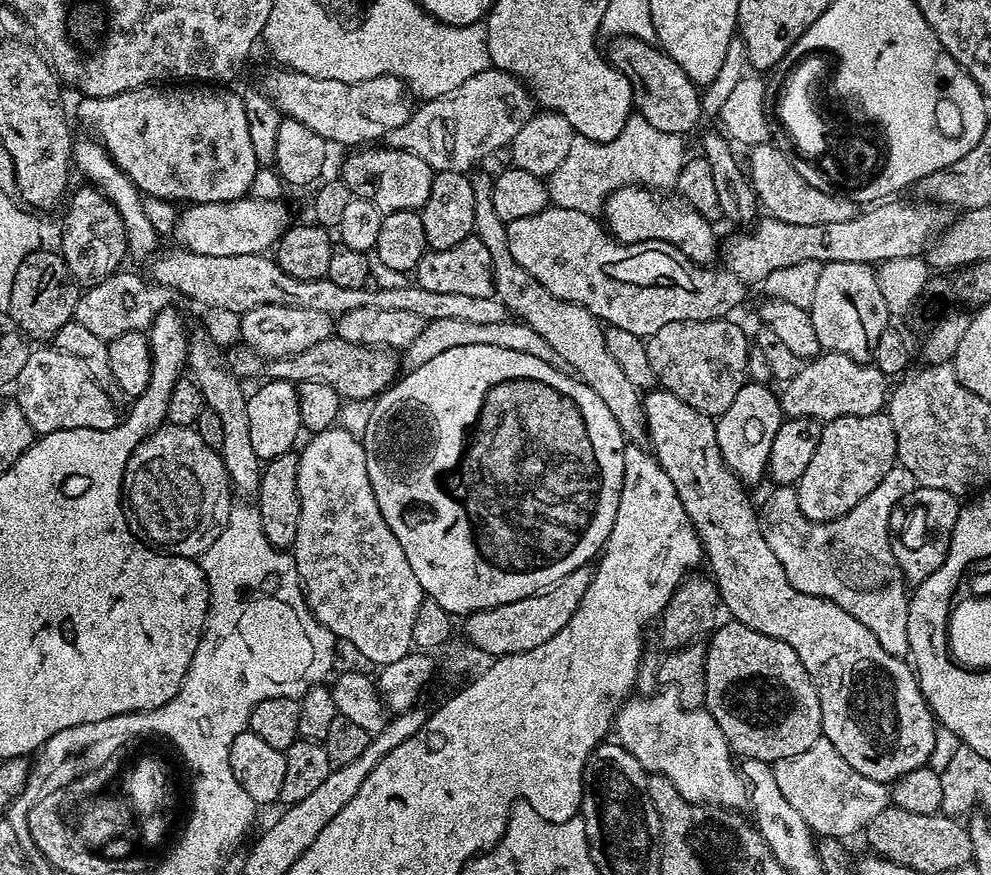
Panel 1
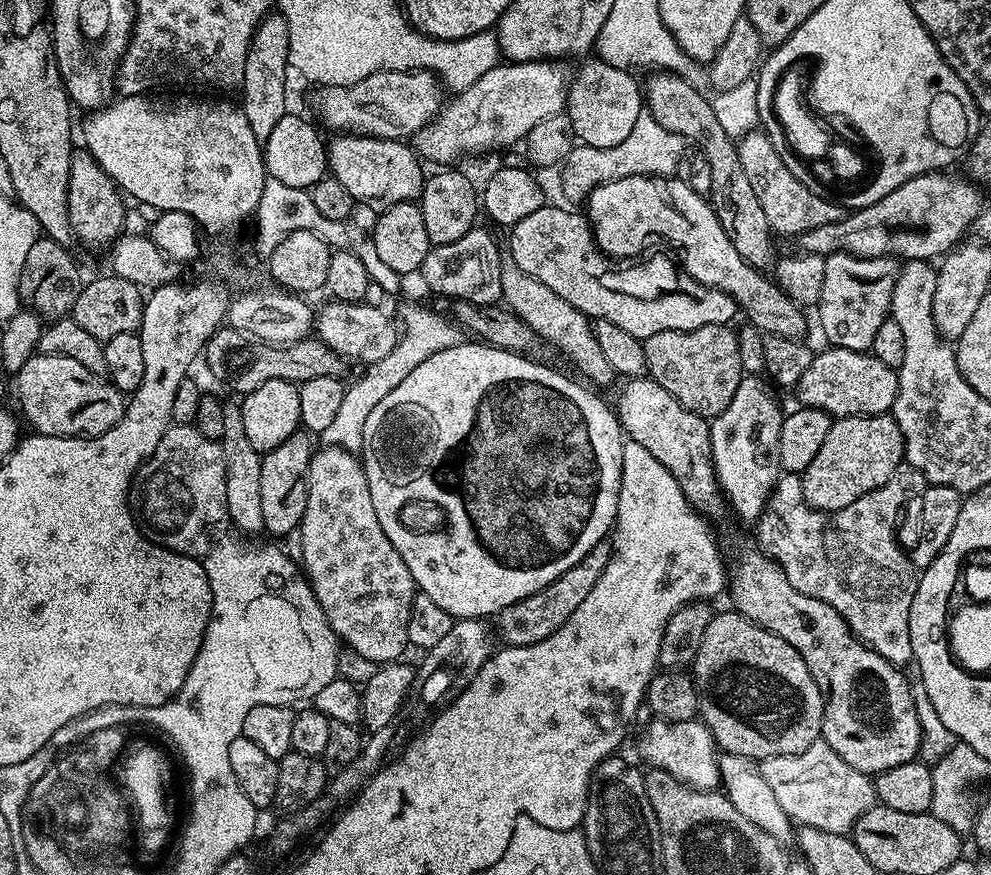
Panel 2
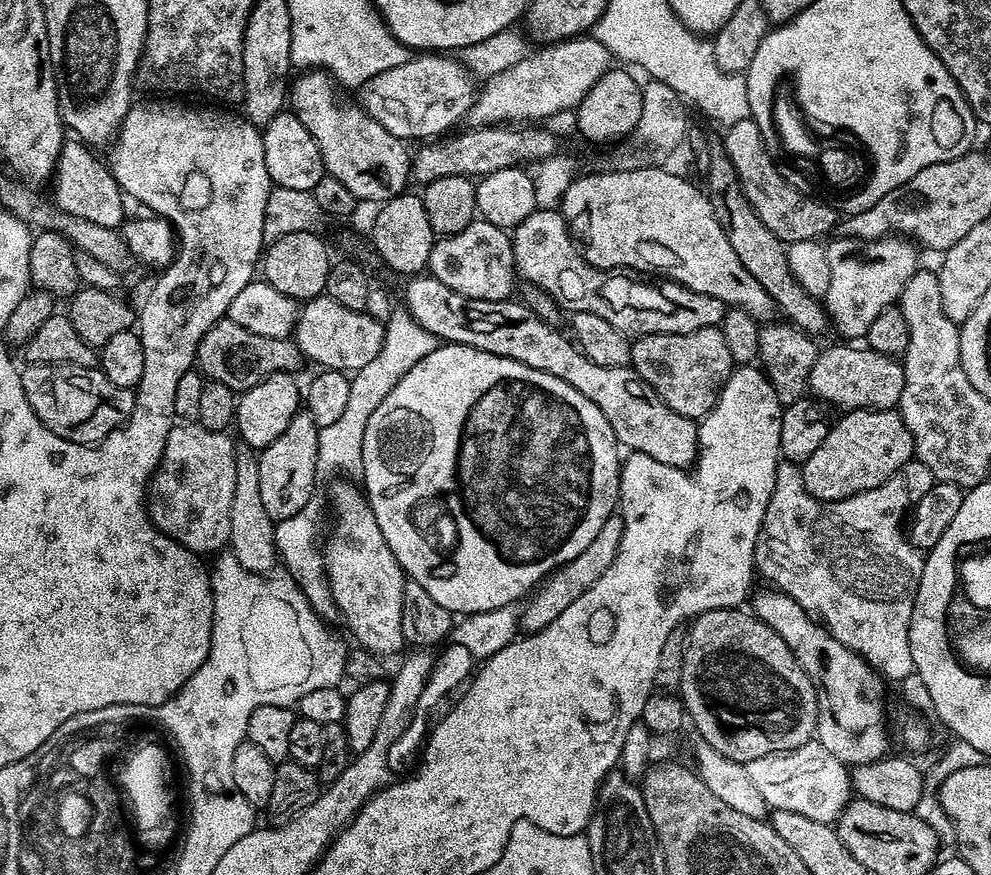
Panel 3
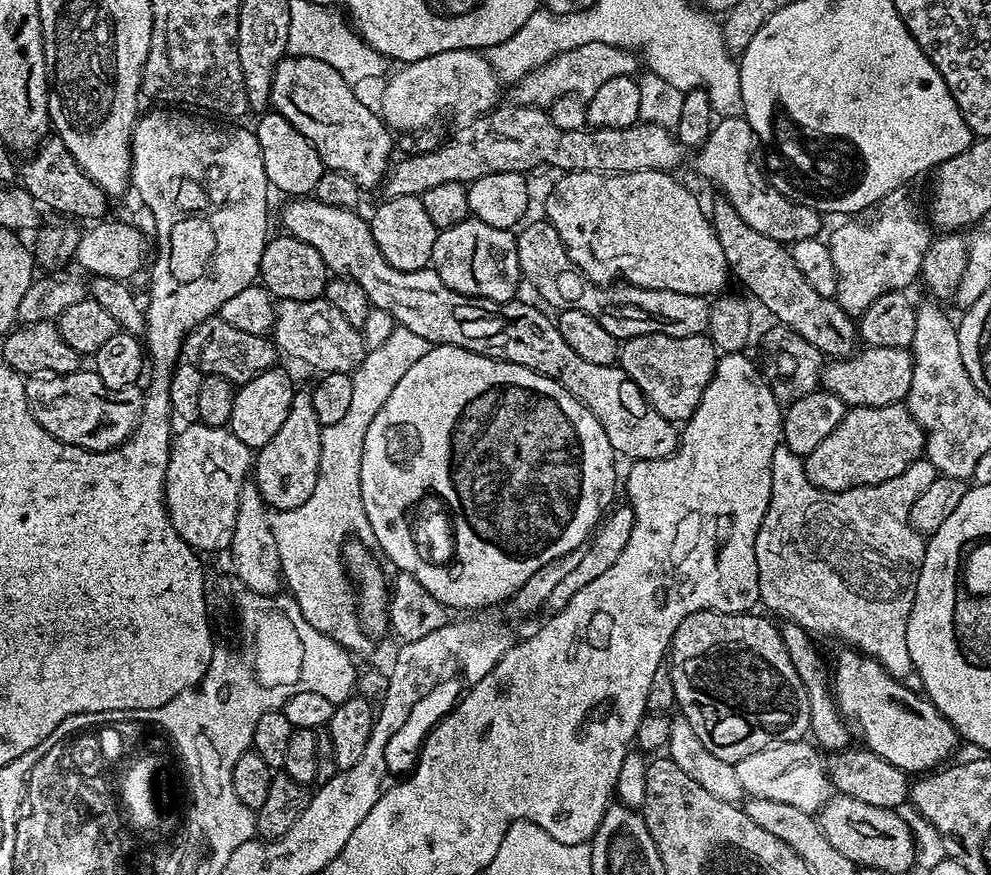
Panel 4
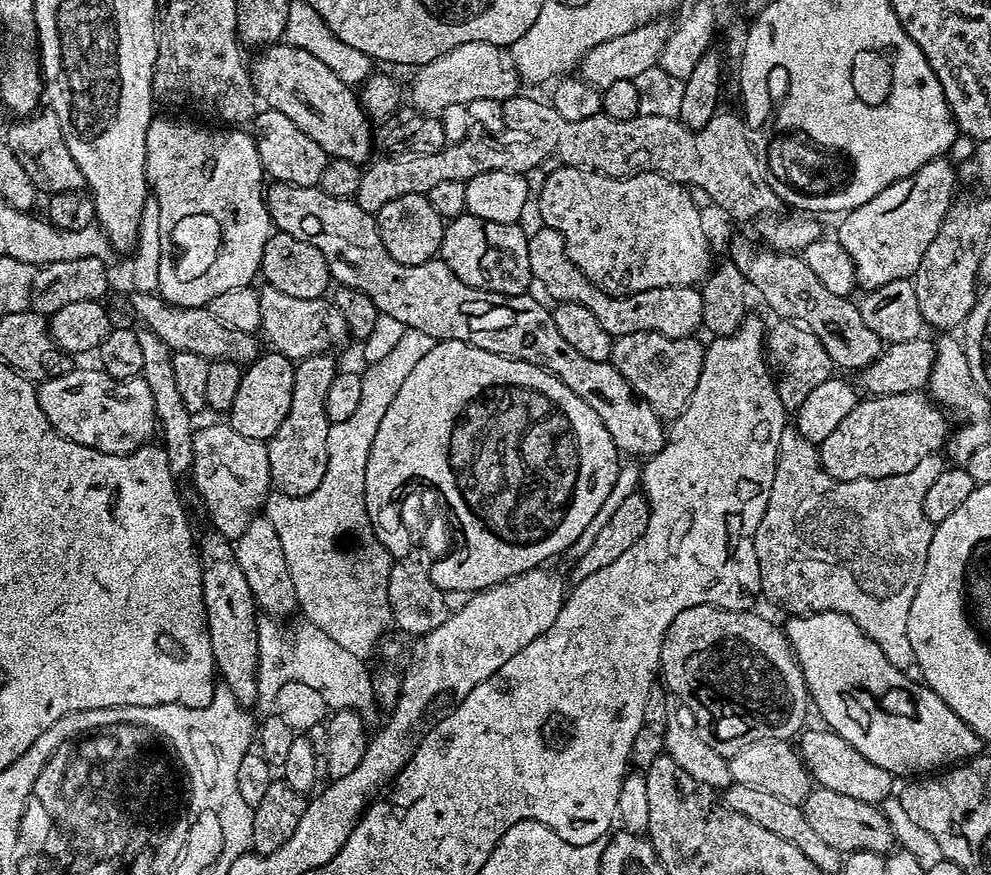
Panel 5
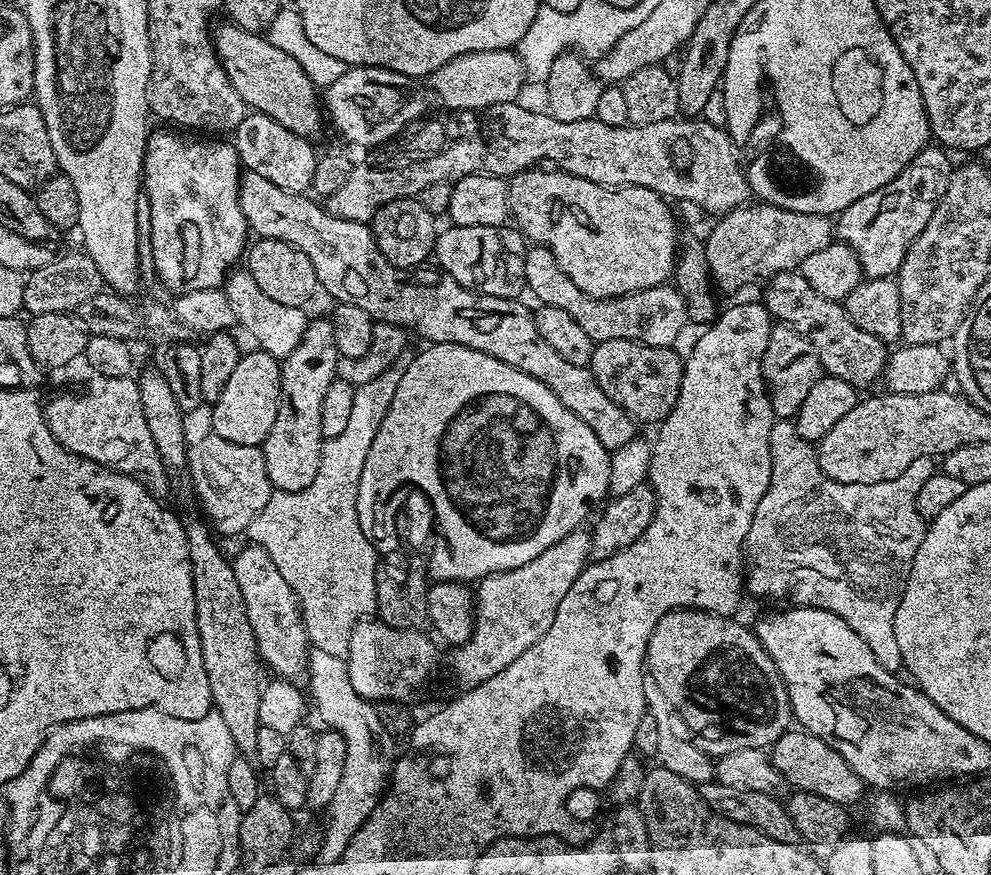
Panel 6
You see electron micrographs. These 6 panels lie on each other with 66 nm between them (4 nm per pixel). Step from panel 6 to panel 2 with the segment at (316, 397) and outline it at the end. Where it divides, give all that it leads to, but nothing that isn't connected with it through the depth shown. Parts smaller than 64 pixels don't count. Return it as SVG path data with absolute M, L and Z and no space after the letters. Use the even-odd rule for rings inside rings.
M298 430L282 442L282 446L274 446L274 450L262 456L262 522L264 532L272 536L288 536L299 529L302 518L306 514L306 498L308 497L308 467L314 451L313 437L307 431Z

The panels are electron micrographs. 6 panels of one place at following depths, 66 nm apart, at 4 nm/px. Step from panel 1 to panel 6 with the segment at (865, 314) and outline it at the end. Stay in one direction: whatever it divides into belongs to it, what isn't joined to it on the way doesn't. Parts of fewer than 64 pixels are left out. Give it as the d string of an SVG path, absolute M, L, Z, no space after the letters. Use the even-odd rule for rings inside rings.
M925 147L922 153L923 159L928 159L925 164L913 163L895 176L886 188L866 194L866 198L858 198L858 202L839 213L839 239L856 249L863 260L863 271L869 277L895 277L906 263L916 241L929 231L945 203L948 189L952 187L954 168L952 172L951 162L940 160L944 156L943 147L932 147Z

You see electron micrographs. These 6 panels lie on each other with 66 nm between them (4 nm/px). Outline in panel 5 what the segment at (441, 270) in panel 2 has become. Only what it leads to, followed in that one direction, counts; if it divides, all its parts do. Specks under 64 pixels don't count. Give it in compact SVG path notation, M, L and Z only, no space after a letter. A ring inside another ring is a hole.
M467 214L447 221L439 259L466 286L506 297L523 296L529 291L528 284L531 285L533 279L528 258L529 233L520 227L519 223L486 222Z

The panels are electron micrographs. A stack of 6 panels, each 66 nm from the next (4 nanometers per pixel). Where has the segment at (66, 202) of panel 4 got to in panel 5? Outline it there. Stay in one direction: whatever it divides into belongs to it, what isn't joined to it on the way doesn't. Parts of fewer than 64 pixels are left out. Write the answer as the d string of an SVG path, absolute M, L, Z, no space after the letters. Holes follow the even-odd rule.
M43 107L28 117L16 120L4 136L4 142L10 146L18 162L34 182L37 191L48 196L68 194L85 187L84 175L78 170L77 163L69 154L66 146L64 126L61 126L57 114L50 108Z

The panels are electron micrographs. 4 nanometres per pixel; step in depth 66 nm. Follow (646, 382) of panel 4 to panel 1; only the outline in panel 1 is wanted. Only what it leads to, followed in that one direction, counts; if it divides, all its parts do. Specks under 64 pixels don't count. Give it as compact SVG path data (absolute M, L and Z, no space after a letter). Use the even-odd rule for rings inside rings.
M732 318L691 320L689 324L670 322L670 326L662 326L662 330L646 340L646 354L650 354L650 366L654 366L657 385L694 406L694 410L713 418L730 410L730 402L738 398L738 390L749 383L749 349L750 336L748 338Z

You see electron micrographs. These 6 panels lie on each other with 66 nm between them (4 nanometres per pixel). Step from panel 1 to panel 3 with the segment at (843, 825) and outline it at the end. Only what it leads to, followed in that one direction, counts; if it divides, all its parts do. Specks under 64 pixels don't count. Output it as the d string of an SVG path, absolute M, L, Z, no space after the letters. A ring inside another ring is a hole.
M815 738L789 752L762 754L762 758L745 764L744 770L769 809L794 810L794 814L814 818L814 822L835 825L854 796L849 765L834 758Z

